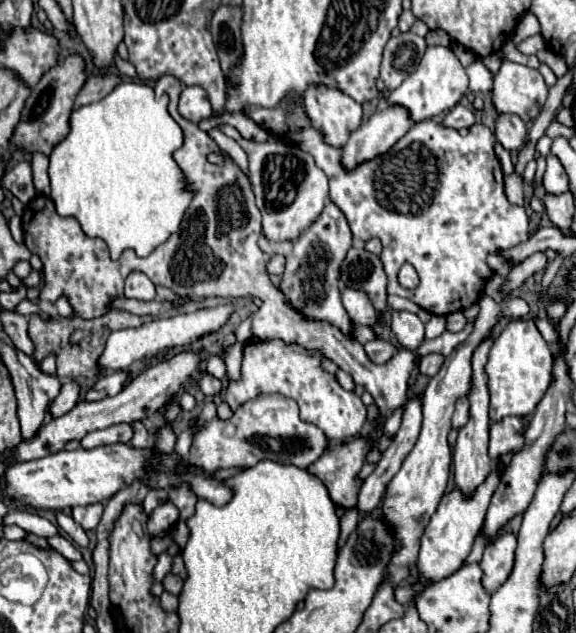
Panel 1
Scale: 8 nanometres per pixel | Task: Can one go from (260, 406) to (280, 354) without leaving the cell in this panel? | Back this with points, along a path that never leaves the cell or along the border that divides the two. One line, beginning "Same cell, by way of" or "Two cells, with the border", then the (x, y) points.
Two cells, with the border (234, 412), (244, 402), (255, 399), (259, 395), (283, 395), (283, 397), (296, 401), (300, 409), (301, 419), (307, 423), (317, 425), (330, 442)

